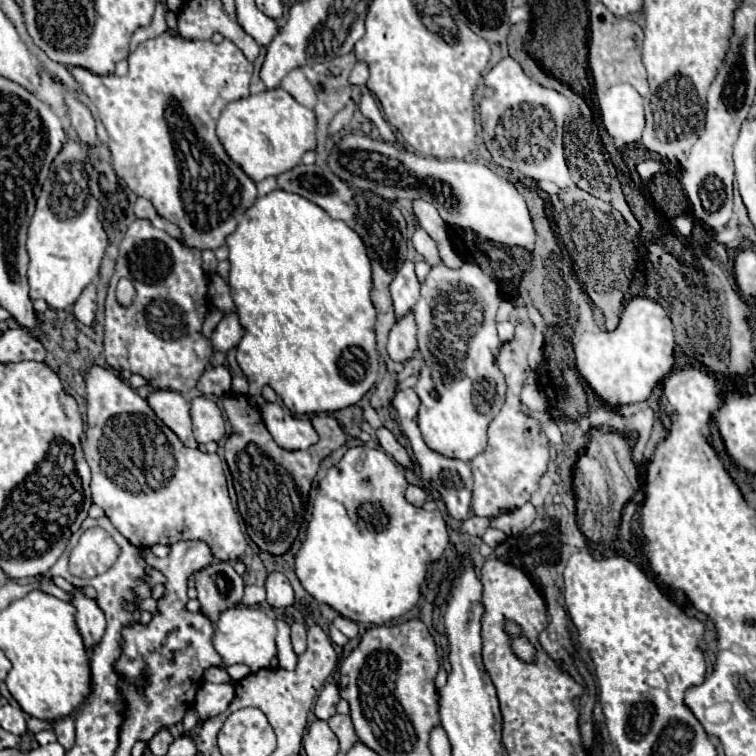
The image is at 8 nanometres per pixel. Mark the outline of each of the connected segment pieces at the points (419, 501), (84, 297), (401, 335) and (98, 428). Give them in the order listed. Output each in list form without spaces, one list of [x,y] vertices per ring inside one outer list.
[[[409,485],[405,497],[407,497],[407,501],[409,501],[411,505],[415,505],[415,507],[423,507],[423,503],[425,503],[425,499],[427,499],[425,491],[423,491],[421,487],[417,487],[417,485]]]
[[[89,285],[89,287],[83,289],[81,297],[79,297],[79,299],[75,301],[75,305],[73,305],[73,315],[75,315],[75,319],[77,319],[79,323],[87,325],[87,327],[91,327],[91,325],[95,323],[95,311],[97,311],[97,307],[95,307],[95,297],[97,297],[95,285]]]
[[[409,311],[405,317],[395,321],[389,333],[387,351],[393,361],[403,361],[407,357],[413,357],[415,349],[417,349],[417,323],[413,311]]]
[[[93,365],[89,371],[87,427],[83,451],[93,473],[93,501],[103,507],[131,545],[151,547],[155,543],[173,545],[181,539],[203,539],[219,561],[243,557],[247,541],[227,491],[219,455],[185,447],[113,369]]]

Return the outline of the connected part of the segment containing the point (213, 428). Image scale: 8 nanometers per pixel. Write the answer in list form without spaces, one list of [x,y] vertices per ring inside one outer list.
[[[195,397],[191,401],[191,419],[193,419],[193,435],[197,443],[219,441],[225,435],[223,413],[215,401],[207,397]]]

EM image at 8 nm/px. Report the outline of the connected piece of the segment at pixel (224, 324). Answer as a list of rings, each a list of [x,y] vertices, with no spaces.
[[[225,313],[225,317],[219,321],[219,325],[215,327],[213,335],[211,335],[211,343],[215,347],[215,351],[229,351],[231,347],[235,347],[241,337],[245,335],[245,329],[237,317],[237,313]]]

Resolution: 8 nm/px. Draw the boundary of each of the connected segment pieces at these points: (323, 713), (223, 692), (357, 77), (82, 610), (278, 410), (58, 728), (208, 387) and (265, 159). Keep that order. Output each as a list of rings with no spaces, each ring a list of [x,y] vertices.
[[[327,685],[317,697],[315,703],[315,717],[321,721],[329,721],[335,715],[335,705],[339,701],[339,687],[337,685]]]
[[[205,681],[197,695],[195,695],[195,711],[199,713],[199,717],[205,721],[205,719],[211,719],[219,713],[223,713],[231,699],[235,697],[235,687],[233,685],[217,685],[217,683],[209,683]]]
[[[357,61],[355,67],[353,67],[353,71],[351,71],[351,77],[349,77],[351,85],[361,85],[363,87],[367,83],[367,79],[369,79],[367,63],[365,61]]]
[[[79,589],[71,591],[71,605],[77,609],[77,627],[85,641],[85,647],[91,651],[95,643],[103,637],[105,615],[95,599],[85,597]]]
[[[265,402],[263,423],[275,443],[287,451],[307,449],[319,441],[315,429],[307,419],[293,417],[289,410],[278,402]]]
[[[69,715],[61,721],[55,721],[55,735],[57,735],[57,741],[69,751],[75,743],[75,715]]]
[[[219,365],[219,367],[209,367],[197,381],[197,389],[203,393],[203,395],[213,395],[213,397],[221,397],[221,395],[227,395],[229,389],[231,389],[231,375],[229,371]]]
[[[285,89],[263,91],[229,103],[219,119],[217,135],[231,159],[247,171],[253,181],[261,181],[269,175],[279,175],[301,163],[305,151],[317,147],[317,119],[315,113],[299,105]]]

